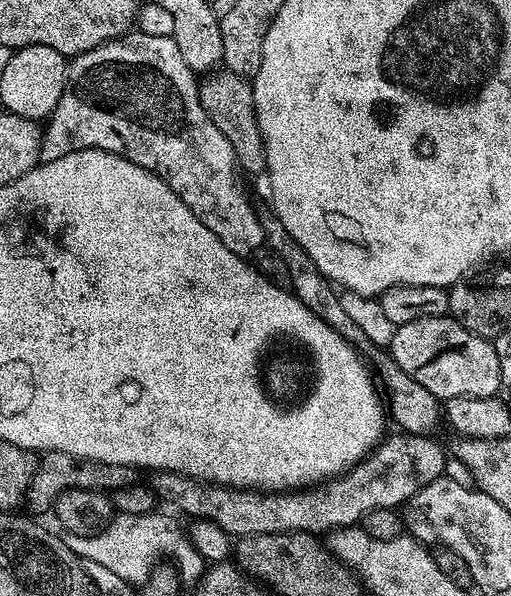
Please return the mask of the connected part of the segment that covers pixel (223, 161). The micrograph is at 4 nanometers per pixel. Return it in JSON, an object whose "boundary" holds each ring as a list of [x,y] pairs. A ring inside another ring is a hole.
{"boundary":[[[132,30],[121,36],[118,40],[108,40],[102,46],[98,46],[86,54],[75,57],[67,65],[65,88],[62,90],[61,97],[58,98],[56,108],[47,117],[46,127],[42,132],[40,158],[41,161],[57,160],[71,152],[86,150],[87,148],[97,148],[98,150],[106,150],[110,154],[118,154],[122,158],[126,158],[130,162],[150,170],[158,178],[165,180],[170,186],[170,190],[174,190],[174,194],[178,194],[178,198],[182,198],[182,202],[186,202],[186,206],[190,206],[190,210],[194,210],[194,214],[202,222],[202,226],[206,226],[210,230],[214,230],[214,234],[218,234],[218,238],[222,242],[222,246],[226,246],[226,250],[248,258],[255,254],[259,248],[265,247],[264,231],[260,225],[257,209],[252,209],[252,204],[248,201],[248,196],[244,193],[244,188],[240,185],[239,178],[236,177],[238,165],[234,150],[230,146],[230,142],[226,142],[222,130],[218,130],[218,126],[214,126],[214,122],[210,122],[206,110],[202,110],[197,73],[193,72],[190,66],[186,66],[182,53],[178,51],[178,42],[174,42],[170,36],[154,38],[150,34],[142,34],[139,30]]]}

